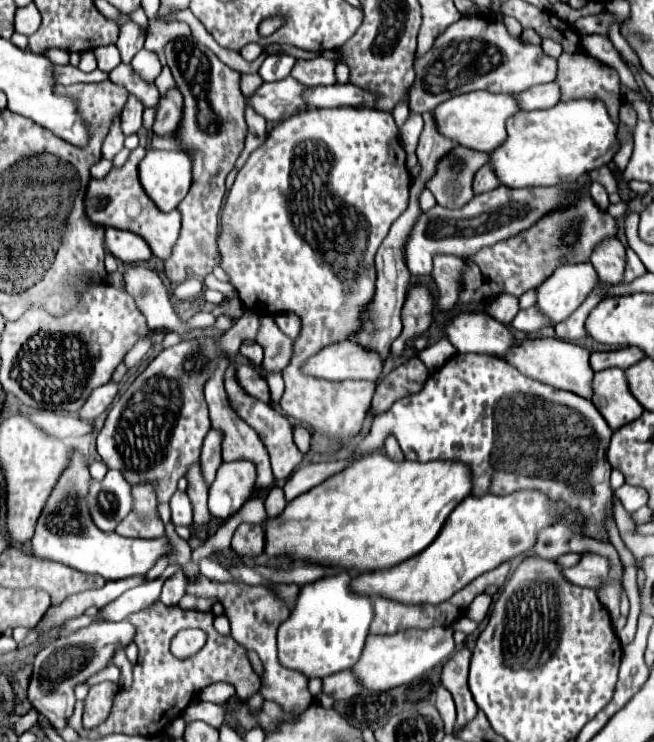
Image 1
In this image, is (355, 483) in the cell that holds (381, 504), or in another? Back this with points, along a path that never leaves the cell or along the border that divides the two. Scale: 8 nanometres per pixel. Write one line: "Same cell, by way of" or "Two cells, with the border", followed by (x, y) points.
Same cell, by way of (369, 497)

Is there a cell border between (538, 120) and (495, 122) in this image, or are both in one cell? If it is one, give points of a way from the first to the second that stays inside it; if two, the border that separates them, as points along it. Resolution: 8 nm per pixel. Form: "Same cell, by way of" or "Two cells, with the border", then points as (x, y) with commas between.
Two cells, with the border (490, 154), (495, 152), (497, 147), (506, 143), (508, 137), (506, 124), (510, 118), (513, 118), (513, 115), (522, 110)

